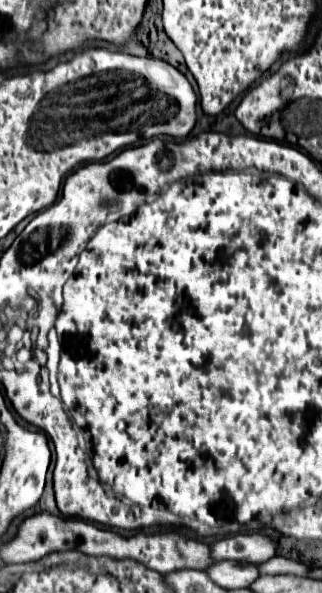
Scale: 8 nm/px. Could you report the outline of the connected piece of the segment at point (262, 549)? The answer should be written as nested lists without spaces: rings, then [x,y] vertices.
[[[236,534],[224,538],[212,546],[212,556],[216,560],[240,560],[250,564],[266,562],[276,556],[278,544],[266,534]]]

